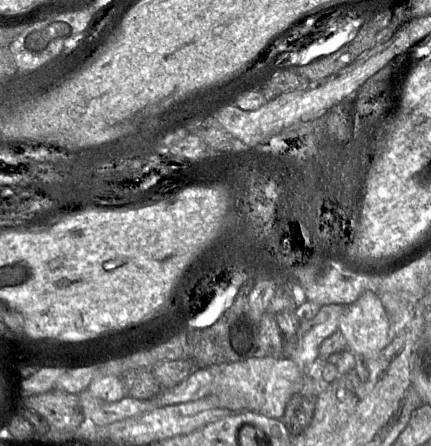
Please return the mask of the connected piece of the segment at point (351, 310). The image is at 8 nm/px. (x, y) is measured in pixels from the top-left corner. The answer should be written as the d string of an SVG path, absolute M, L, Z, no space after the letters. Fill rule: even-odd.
M366 291L345 308L339 320L338 330L344 335L349 349L341 352L340 358L335 363L340 375L351 371L358 358L377 356L396 336L387 313L373 291Z

